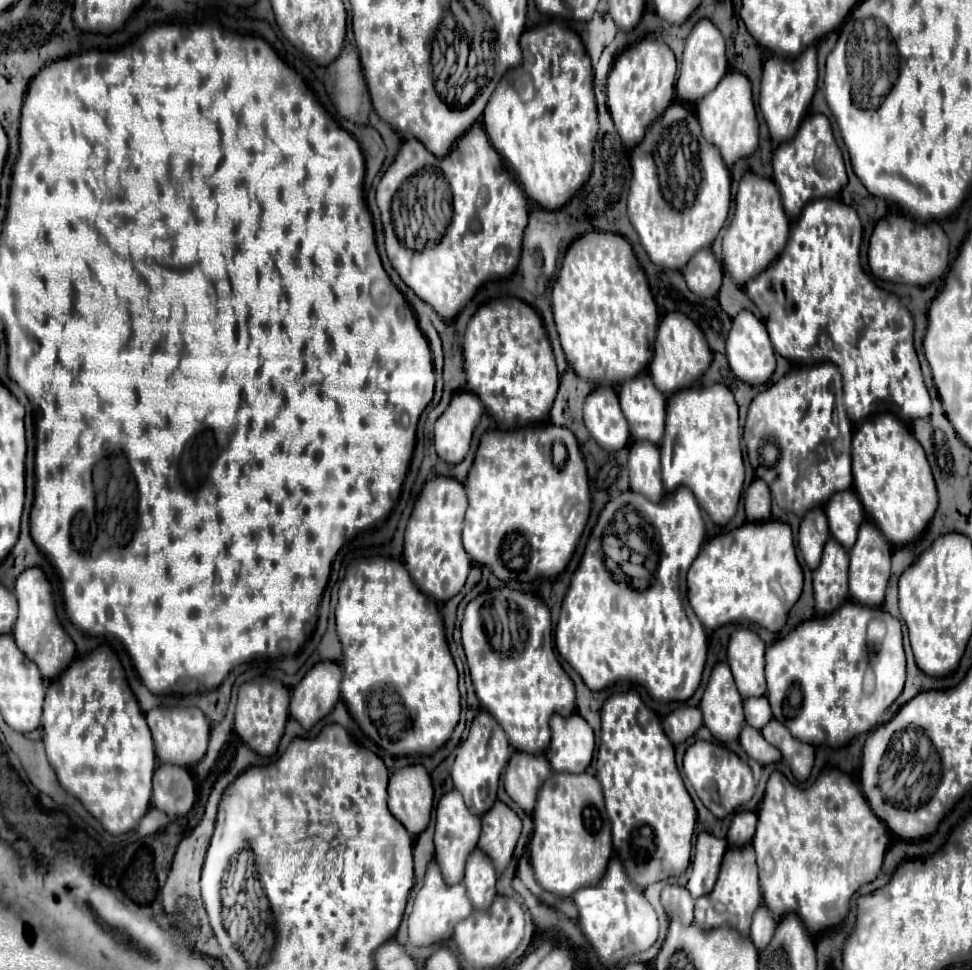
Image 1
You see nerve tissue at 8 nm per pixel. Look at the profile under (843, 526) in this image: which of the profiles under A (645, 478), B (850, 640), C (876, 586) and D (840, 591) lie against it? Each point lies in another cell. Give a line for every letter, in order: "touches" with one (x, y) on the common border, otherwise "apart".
A: apart
B: apart
C: touches (857, 533)
D: touches (839, 543)

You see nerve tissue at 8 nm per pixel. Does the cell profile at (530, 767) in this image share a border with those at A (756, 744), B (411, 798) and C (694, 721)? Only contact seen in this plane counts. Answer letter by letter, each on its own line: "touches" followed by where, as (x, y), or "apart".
A: apart
B: apart
C: apart

